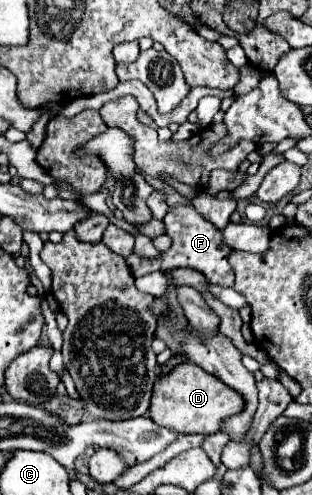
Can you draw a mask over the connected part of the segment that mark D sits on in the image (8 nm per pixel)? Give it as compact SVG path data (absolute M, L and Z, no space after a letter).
M180 362L164 376L158 376L152 388L152 400L150 400L150 418L174 432L182 434L214 434L220 430L220 422L228 414L236 414L244 402L240 402L240 394L236 390L230 390L230 386L224 386L218 378L212 378L206 370L192 362Z

